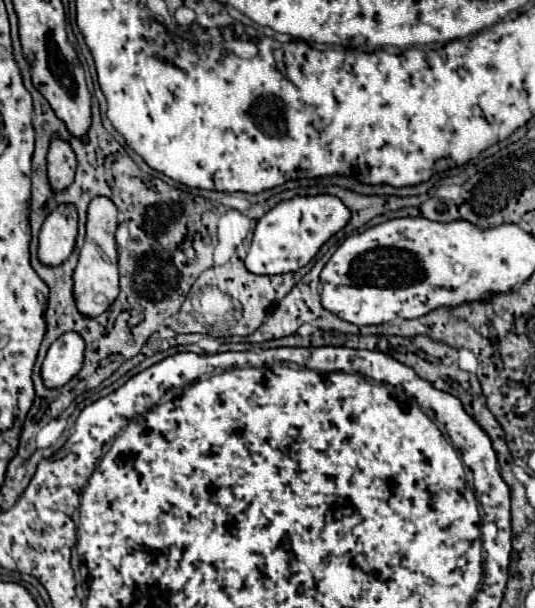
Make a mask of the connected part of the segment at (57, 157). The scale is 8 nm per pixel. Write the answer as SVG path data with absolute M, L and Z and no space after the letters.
M54 139L48 151L48 181L54 193L66 191L74 181L76 157L66 141Z

